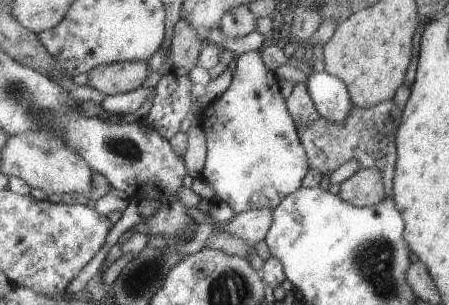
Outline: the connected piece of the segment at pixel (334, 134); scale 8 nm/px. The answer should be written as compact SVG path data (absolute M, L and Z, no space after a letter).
M302 81L295 85L293 93L289 96L289 107L299 125L312 167L322 169L324 174L332 174L342 164L356 158L360 162L360 168L376 167L384 171L387 198L393 198L399 161L397 138L405 113L405 110L402 110L394 100L383 102L369 109L355 106L352 114L347 118L347 122L342 125L328 120L320 112L310 92L308 81Z

